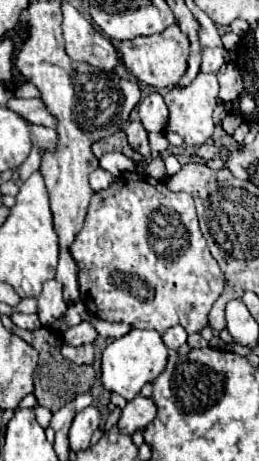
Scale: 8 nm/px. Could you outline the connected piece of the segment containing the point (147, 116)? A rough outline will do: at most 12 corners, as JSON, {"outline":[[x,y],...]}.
{"outline":[[159,93],[139,103],[147,131],[163,131],[169,111]]}

